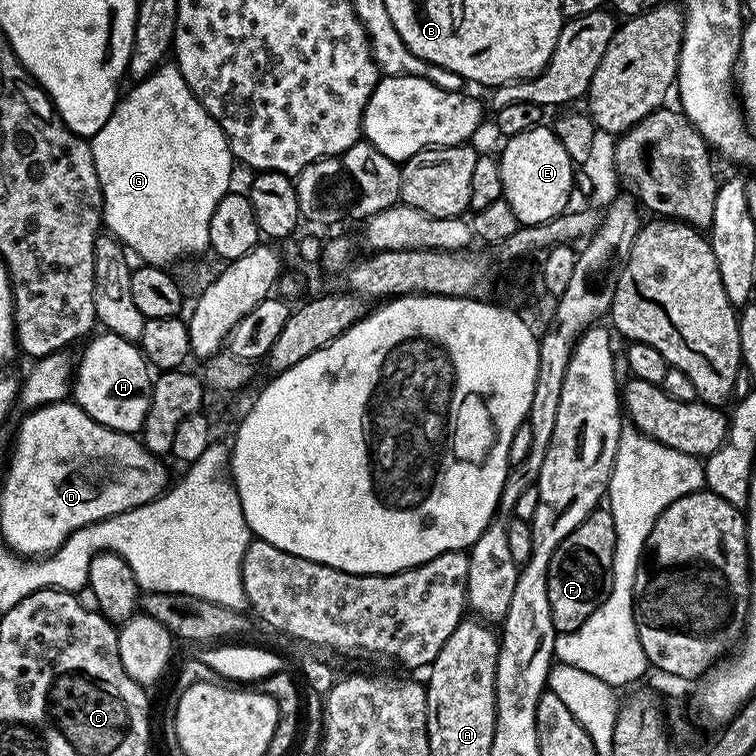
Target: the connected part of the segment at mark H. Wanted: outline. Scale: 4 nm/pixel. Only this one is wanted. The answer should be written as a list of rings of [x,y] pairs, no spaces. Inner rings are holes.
[[[107,330],[99,334],[101,336],[93,335],[83,345],[84,353],[81,354],[80,360],[78,356],[78,363],[74,368],[71,395],[81,410],[90,414],[90,418],[94,418],[102,426],[129,434],[139,433],[150,410],[154,379],[150,365],[133,341]]]

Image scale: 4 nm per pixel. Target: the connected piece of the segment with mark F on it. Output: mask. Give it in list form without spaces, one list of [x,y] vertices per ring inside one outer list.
[[[601,506],[587,516],[582,526],[578,526],[578,530],[574,530],[564,539],[562,546],[558,546],[558,550],[554,550],[554,558],[548,567],[548,597],[552,607],[552,621],[557,633],[577,632],[582,622],[586,622],[586,618],[594,614],[594,610],[598,610],[602,602],[606,602],[612,589],[615,545],[614,518],[607,507]]]

